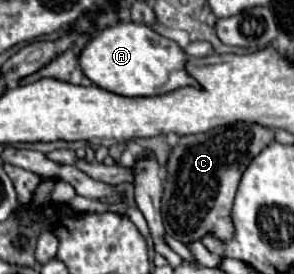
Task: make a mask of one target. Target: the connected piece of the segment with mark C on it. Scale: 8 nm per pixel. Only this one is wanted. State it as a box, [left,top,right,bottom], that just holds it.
[161,122,275,244]

